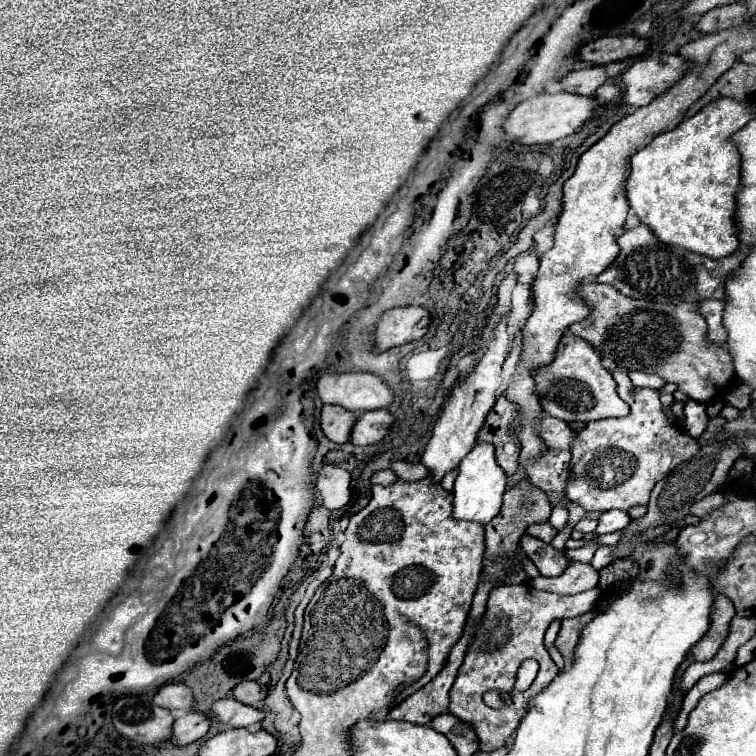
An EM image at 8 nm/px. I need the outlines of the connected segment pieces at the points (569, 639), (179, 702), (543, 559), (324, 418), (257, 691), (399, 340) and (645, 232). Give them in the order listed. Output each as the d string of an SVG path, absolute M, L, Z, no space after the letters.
M617 585L617 587L607 589L605 595L599 597L599 601L595 603L595 607L593 607L589 613L579 615L579 617L573 617L573 619L561 623L561 631L559 631L559 637L557 637L557 641L555 641L555 647L559 649L559 653L561 653L569 663L571 663L573 657L575 657L575 649L577 649L577 645L579 645L579 637L581 637L583 627L585 627L593 617L597 617L597 615L603 611L603 607L605 607L605 603L607 603L607 597L613 597L613 595L615 595L617 591L621 591L621 589L625 589L625 587L623 587L623 585Z
M169 683L155 693L153 703L165 709L191 709L193 695L189 693L189 689L185 689L185 685Z
M523 535L519 545L525 551L525 555L535 563L535 567L539 569L539 573L543 577L557 577L569 565L569 559L565 561L561 551L553 549L551 545L543 543L543 541L539 541L539 539L531 537L531 535Z
M323 405L321 409L321 431L325 437L333 443L345 443L349 441L351 425L355 423L357 415L351 411L345 411L337 405Z
M241 681L233 687L231 697L245 703L245 705L259 705L267 695L267 687L259 685L257 681Z
M397 307L387 311L375 327L375 353L421 339L429 327L429 313L423 307Z
M643 223L635 229L625 229L625 233L617 237L617 245L621 247L617 259L603 273L599 273L595 281L609 285L615 283L615 289L627 297L657 303L697 303L703 299L725 299L725 283L737 273L745 261L745 253L749 253L745 247L741 247L733 255L721 259L711 259L707 255L703 257L701 253L657 241L653 231Z

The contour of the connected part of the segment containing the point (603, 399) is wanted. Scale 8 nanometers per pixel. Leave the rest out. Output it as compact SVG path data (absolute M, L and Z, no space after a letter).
M565 333L557 345L555 359L549 365L533 369L535 391L539 393L541 409L545 415L553 415L563 421L601 421L609 417L627 417L629 407L617 395L611 373L601 365L601 357L585 339Z

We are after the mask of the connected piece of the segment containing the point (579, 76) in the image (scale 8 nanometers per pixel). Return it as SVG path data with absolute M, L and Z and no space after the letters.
M587 67L581 71L571 71L565 77L561 77L563 91L577 93L577 95L593 95L597 87L605 83L607 75L603 67Z

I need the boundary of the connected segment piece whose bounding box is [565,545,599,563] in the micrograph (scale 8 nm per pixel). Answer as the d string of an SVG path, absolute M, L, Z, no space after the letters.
M589 545L589 547L583 547L583 549L575 549L575 551L565 551L565 555L567 557L571 557L571 559L575 559L575 561L581 561L581 563L589 563L591 559L593 559L593 553L595 553L595 549L597 549L599 545Z

